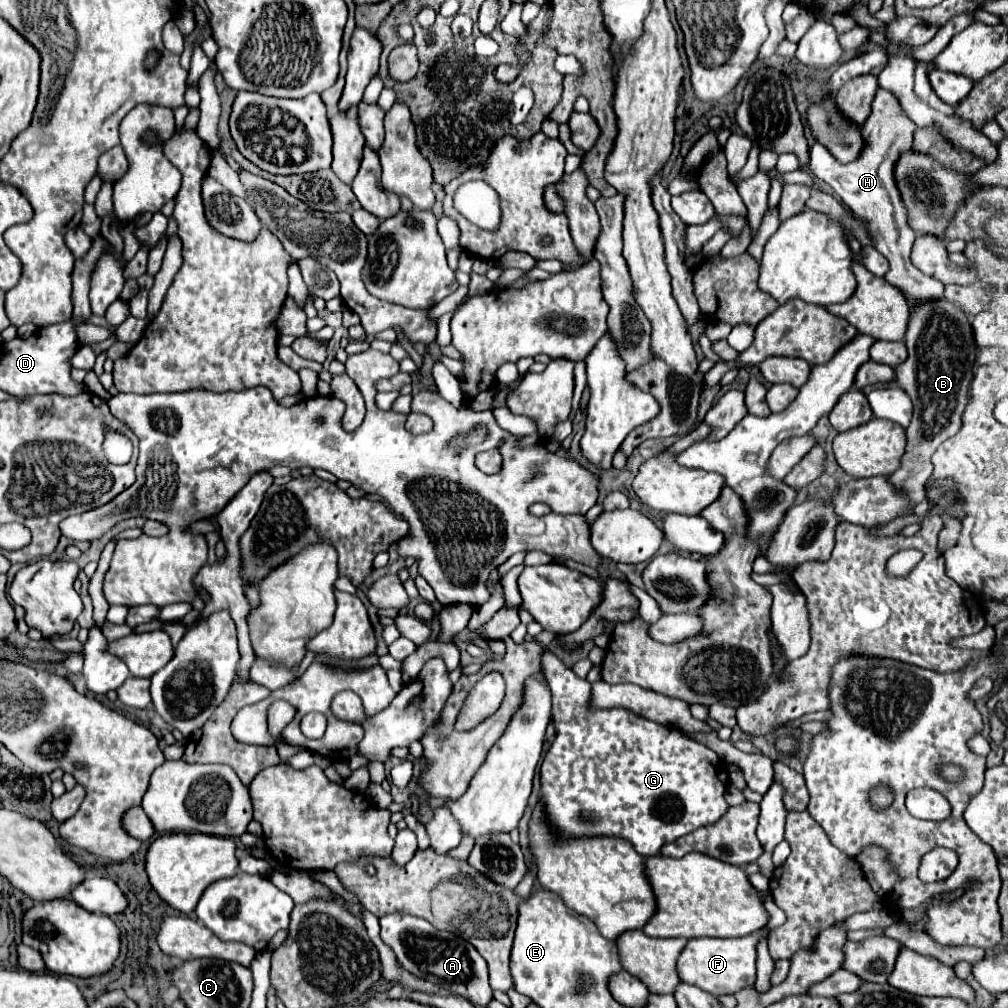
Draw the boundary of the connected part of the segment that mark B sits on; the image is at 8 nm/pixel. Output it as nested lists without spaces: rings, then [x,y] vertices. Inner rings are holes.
[[[939,300],[911,310],[905,344],[909,358],[895,368],[895,384],[899,384],[911,398],[913,418],[907,428],[907,448],[901,466],[889,480],[893,486],[905,490],[913,504],[919,504],[925,500],[927,480],[933,472],[933,452],[961,426],[961,414],[973,380],[975,340],[967,314],[949,300]]]

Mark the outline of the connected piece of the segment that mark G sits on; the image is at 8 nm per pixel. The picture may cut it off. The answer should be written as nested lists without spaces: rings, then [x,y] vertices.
[[[545,650],[543,670],[553,694],[553,722],[557,736],[541,764],[541,800],[547,818],[563,836],[619,836],[633,844],[641,856],[659,854],[667,842],[701,826],[719,822],[729,810],[725,800],[727,768],[711,748],[685,736],[671,726],[659,726],[653,720],[623,708],[593,708],[591,684],[581,680],[553,652]]]

